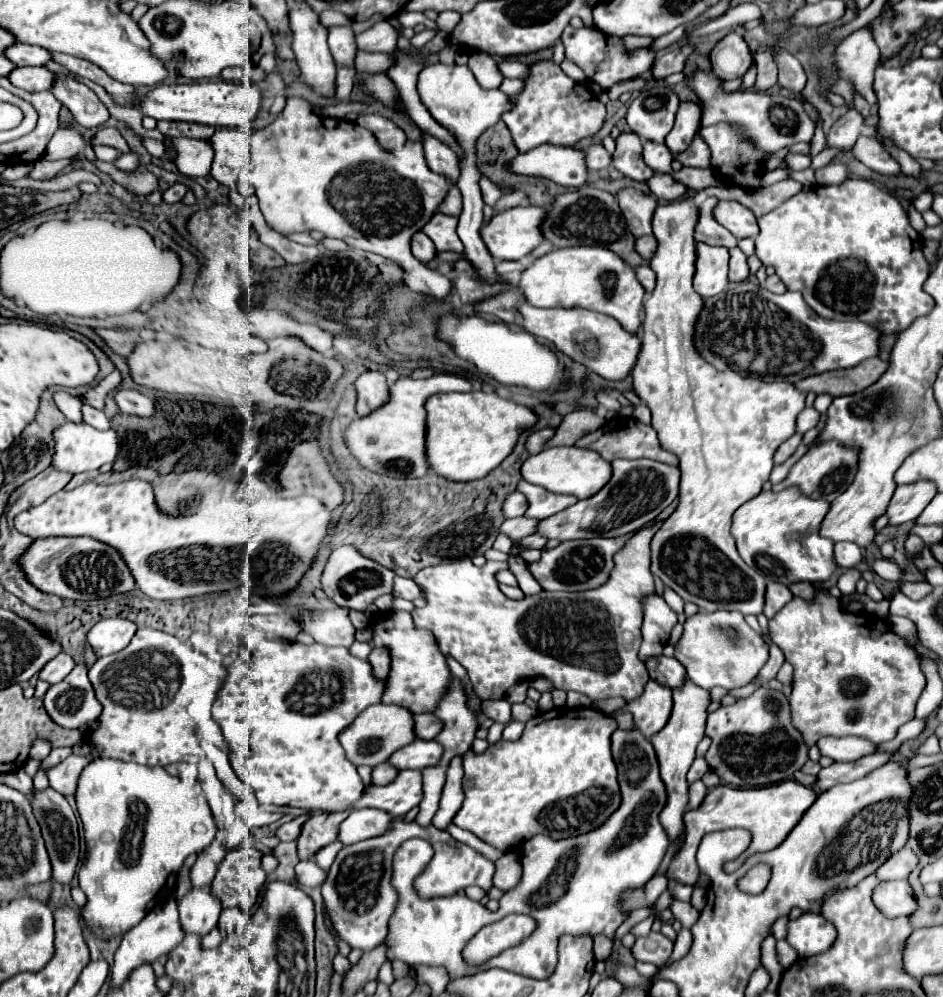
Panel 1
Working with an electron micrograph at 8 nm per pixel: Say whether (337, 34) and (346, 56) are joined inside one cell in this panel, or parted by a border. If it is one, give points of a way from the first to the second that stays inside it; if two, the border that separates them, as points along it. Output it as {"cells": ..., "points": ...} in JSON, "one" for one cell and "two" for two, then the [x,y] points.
{"cells":"one","points":[[348,54]]}

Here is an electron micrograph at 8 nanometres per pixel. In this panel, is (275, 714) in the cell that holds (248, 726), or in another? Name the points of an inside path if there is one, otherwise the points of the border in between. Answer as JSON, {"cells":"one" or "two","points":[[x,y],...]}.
{"cells":"one","points":[[280,721]]}

